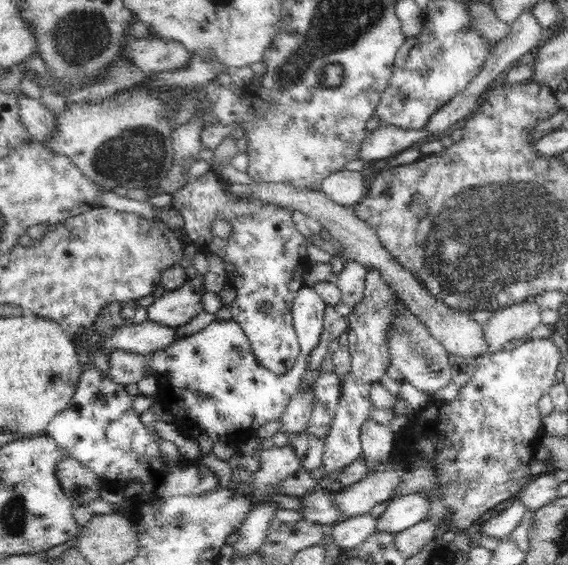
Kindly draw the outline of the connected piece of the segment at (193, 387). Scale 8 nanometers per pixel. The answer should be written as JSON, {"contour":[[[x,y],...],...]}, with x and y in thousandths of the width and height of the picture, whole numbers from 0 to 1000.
{"contour":[[[535,503],[521,519],[519,533],[516,533],[514,573],[523,591],[528,625],[516,650],[505,660],[481,660],[452,642],[452,634],[442,619],[442,605],[428,588],[424,575],[410,566],[400,566],[371,570],[354,586],[308,602],[301,611],[269,623],[262,632],[199,619],[188,630],[192,664],[202,678],[222,683],[227,678],[239,678],[241,671],[252,664],[252,653],[262,650],[278,676],[278,713],[296,726],[312,747],[345,770],[352,779],[354,805],[359,805],[370,791],[384,782],[410,784],[424,763],[451,765],[460,752],[496,738],[512,701],[526,690],[530,664],[540,653],[544,625],[565,604],[572,554],[577,545],[577,538],[563,526],[553,506]]]}

